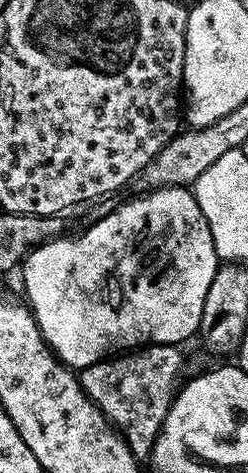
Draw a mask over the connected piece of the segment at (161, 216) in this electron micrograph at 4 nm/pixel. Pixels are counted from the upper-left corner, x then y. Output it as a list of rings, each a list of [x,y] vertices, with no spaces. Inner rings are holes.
[[[189,187],[158,188],[155,192],[147,192],[134,199],[138,200],[130,200],[119,208],[111,207],[110,213],[100,218],[100,222],[89,225],[85,229],[87,232],[82,232],[71,240],[56,240],[57,238],[46,240],[45,243],[31,249],[20,265],[22,284],[26,287],[25,299],[28,301],[30,311],[34,314],[34,321],[37,322],[47,346],[71,370],[81,370],[93,364],[99,364],[100,361],[115,354],[125,354],[149,343],[182,346],[190,335],[198,332],[200,314],[204,314],[204,297],[208,295],[208,286],[212,286],[212,278],[216,278],[216,270],[220,263],[216,246],[212,242],[212,230],[208,230],[208,222]]]

